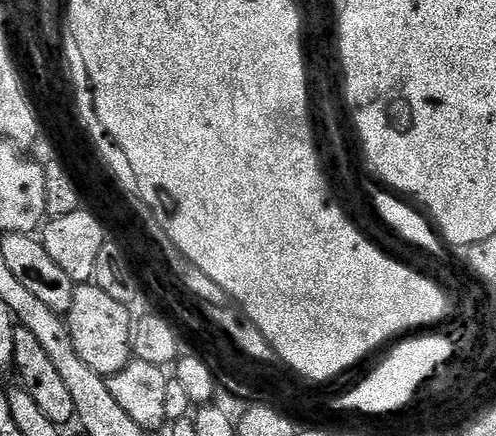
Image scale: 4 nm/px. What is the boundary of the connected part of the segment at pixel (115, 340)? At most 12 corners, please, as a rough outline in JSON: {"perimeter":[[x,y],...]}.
{"perimeter":[[92,282],[74,289],[68,331],[103,378],[132,360],[131,309]]}

